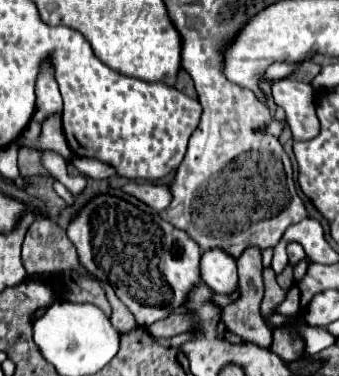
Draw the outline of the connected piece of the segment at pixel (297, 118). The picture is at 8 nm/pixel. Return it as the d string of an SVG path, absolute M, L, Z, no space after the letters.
M277 80L273 84L273 100L287 114L287 124L295 140L311 140L319 134L319 120L313 104L313 88L297 80Z

